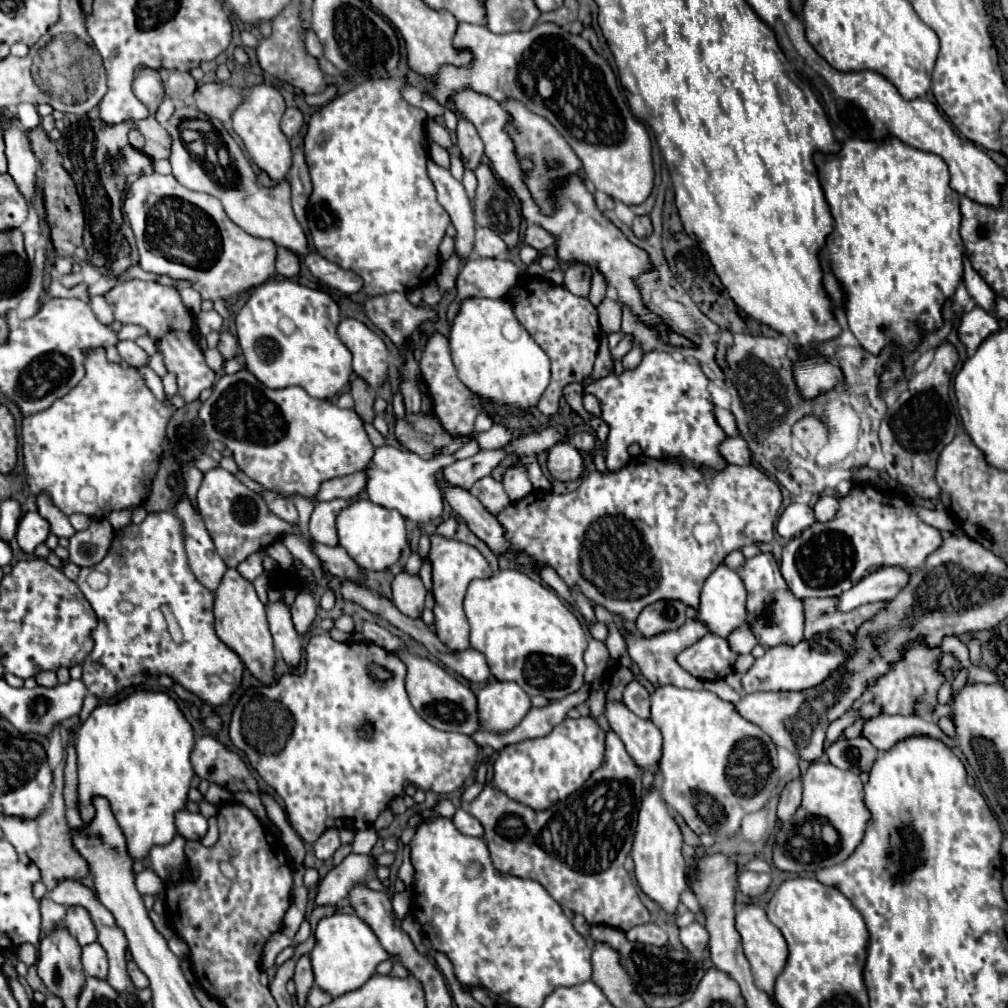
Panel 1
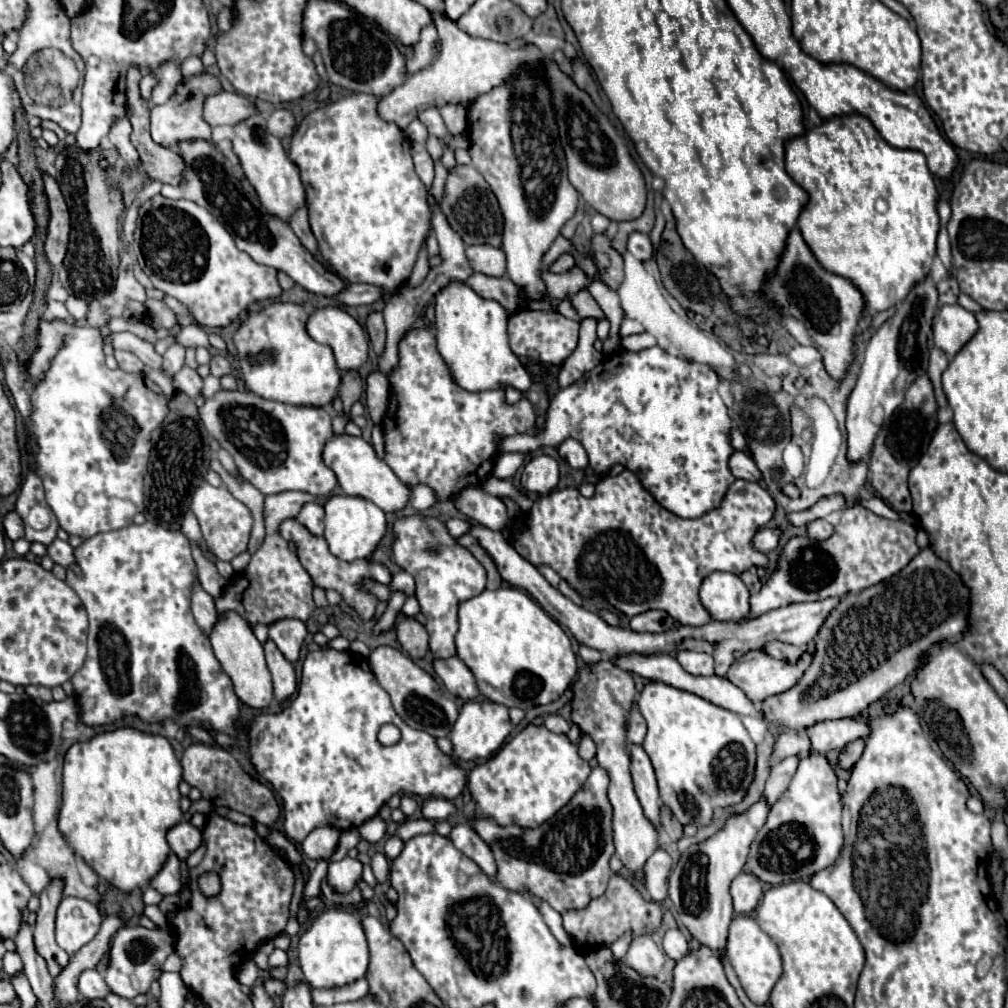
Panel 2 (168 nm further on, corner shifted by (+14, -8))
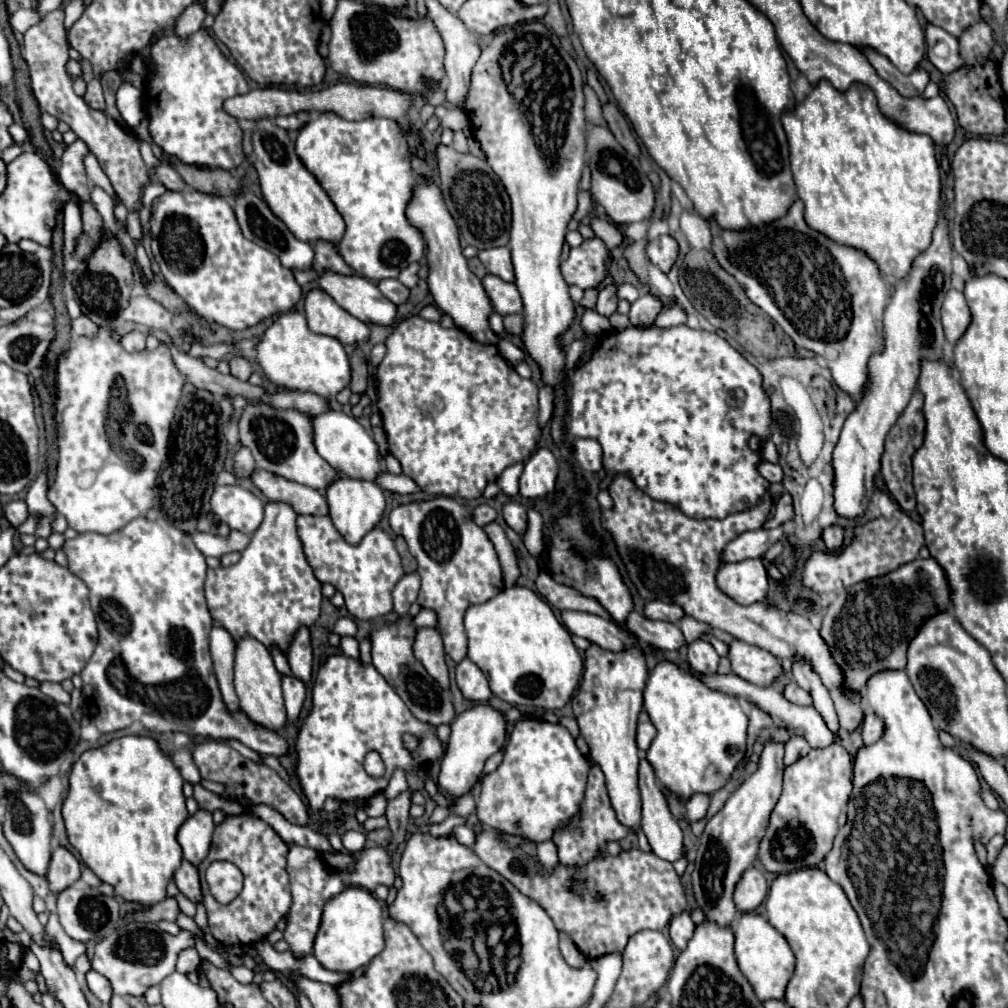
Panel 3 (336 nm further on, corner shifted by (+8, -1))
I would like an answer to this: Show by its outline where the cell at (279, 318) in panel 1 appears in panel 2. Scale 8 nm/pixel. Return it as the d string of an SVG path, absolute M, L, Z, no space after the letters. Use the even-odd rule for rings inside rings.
M272 303L260 313L248 315L234 335L240 371L246 387L258 397L290 403L322 407L336 397L340 371L328 345L320 345L306 333L308 313L294 303Z

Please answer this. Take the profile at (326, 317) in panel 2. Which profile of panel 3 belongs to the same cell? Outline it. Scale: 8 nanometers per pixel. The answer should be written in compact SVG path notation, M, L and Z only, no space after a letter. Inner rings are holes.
M310 290L306 296L308 326L316 334L326 334L340 340L344 346L366 344L370 328L350 312L344 312L326 292Z

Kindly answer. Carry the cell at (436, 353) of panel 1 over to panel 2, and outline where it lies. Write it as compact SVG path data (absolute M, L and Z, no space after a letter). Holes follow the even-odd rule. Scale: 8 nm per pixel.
M428 327L410 329L398 343L398 367L388 373L390 381L390 401L386 415L382 419L384 431L384 447L386 455L384 461L390 469L398 475L398 479L408 485L428 485L438 501L452 501L462 489L482 485L496 463L500 441L504 437L512 437L518 433L528 433L534 427L534 407L532 403L522 397L518 403L508 405L504 389L492 391L478 391L470 393L458 387L450 375L448 365L444 363L442 355L436 349L434 331Z

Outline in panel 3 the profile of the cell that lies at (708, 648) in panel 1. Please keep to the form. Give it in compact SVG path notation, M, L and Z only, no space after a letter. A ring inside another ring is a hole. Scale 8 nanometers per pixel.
M696 640L688 644L688 662L700 674L714 674L718 668L718 652L706 640Z

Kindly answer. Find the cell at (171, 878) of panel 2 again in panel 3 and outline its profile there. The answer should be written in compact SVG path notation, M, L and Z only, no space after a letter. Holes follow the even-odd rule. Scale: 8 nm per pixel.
M182 860L180 868L174 872L174 882L176 882L178 890L180 890L184 896L188 896L192 902L202 900L198 870L196 870L196 866L188 864L188 860Z

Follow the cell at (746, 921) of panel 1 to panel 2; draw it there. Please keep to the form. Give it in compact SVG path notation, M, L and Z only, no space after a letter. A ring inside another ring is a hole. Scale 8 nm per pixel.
M738 915L732 919L728 929L728 941L726 941L726 955L740 979L740 985L744 987L746 995L758 1003L766 1005L772 993L772 987L782 975L782 959L778 953L776 943L760 929L760 925L750 915Z

